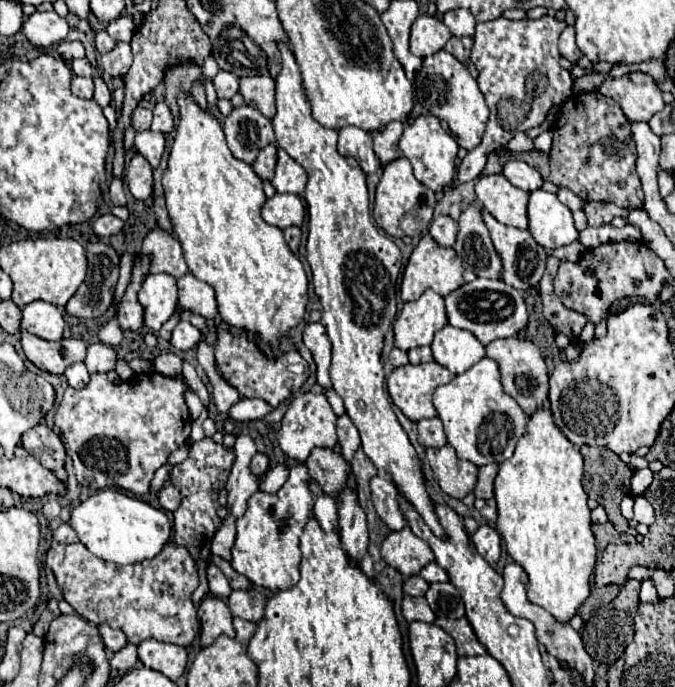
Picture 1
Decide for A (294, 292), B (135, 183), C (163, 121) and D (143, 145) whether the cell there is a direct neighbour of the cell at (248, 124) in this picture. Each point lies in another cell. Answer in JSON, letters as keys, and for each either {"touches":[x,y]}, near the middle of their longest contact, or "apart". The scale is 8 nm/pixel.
{"A":{"touches":[231,151]},"B":"apart","C":"apart","D":"apart"}

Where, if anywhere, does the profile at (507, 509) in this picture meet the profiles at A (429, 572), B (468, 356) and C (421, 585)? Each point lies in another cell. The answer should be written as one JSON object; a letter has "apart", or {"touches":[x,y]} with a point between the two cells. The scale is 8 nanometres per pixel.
{"A":"apart","B":"apart","C":"apart"}

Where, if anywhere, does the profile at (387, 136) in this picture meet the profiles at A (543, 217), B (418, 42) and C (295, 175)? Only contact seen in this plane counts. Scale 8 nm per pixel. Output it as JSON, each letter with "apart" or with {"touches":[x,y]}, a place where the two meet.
{"A":"apart","B":"apart","C":"apart"}

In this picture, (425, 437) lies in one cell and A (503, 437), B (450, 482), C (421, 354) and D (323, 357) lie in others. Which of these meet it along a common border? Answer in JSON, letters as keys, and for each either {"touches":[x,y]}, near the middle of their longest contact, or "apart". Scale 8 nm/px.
{"A":{"touches":[443,428]},"B":{"touches":[437,447]},"C":"apart","D":"apart"}

